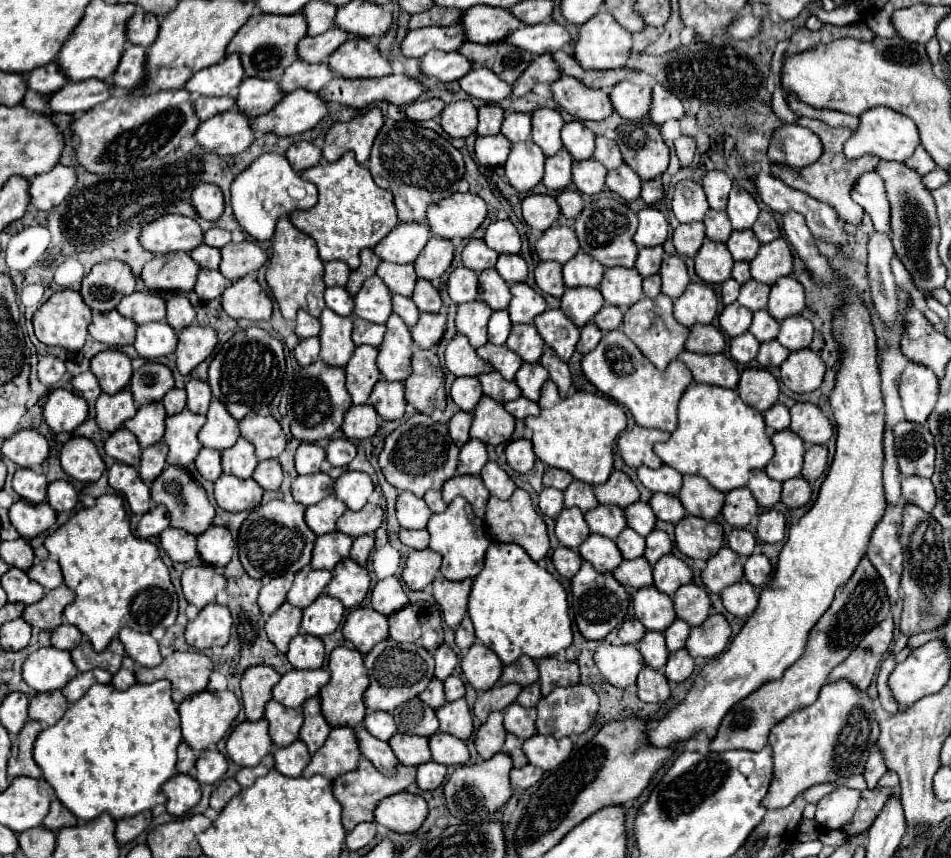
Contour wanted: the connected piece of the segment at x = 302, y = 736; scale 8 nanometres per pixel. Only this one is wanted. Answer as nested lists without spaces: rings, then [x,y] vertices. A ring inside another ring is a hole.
[[[313,696],[309,698],[305,704],[303,704],[303,716],[305,716],[305,722],[301,726],[301,732],[299,732],[299,740],[303,740],[309,748],[309,754],[315,754],[323,742],[327,740],[329,732],[331,732],[331,726],[325,722],[325,718],[321,716],[321,710],[319,710],[319,698]]]

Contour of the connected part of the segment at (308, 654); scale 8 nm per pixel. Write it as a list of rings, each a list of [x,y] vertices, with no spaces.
[[[297,634],[289,644],[287,660],[293,668],[321,668],[325,660],[325,648],[321,638]]]

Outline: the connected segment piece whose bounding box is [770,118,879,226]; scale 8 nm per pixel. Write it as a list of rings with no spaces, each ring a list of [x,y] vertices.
[[[797,118],[795,124],[801,124],[801,126],[809,128],[809,130],[813,130],[813,132],[821,138],[821,142],[823,142],[823,154],[821,154],[821,158],[819,158],[815,164],[811,164],[811,166],[807,166],[807,168],[801,168],[801,170],[787,170],[787,166],[770,164],[771,174],[783,180],[787,186],[791,186],[791,188],[795,188],[795,190],[801,190],[801,192],[809,194],[809,196],[815,198],[815,200],[829,202],[831,206],[835,206],[835,210],[839,212],[839,216],[841,216],[847,224],[859,226],[859,224],[863,222],[863,214],[865,214],[865,212],[863,212],[863,208],[861,208],[857,202],[853,202],[851,190],[853,190],[853,186],[857,184],[857,180],[861,178],[861,174],[875,170],[879,158],[875,158],[873,154],[865,154],[865,156],[855,158],[855,160],[845,158],[845,154],[843,154],[843,144],[845,144],[845,142],[851,138],[851,134],[853,134],[849,128],[831,128],[831,126],[825,126],[825,122],[821,122],[821,120],[811,120],[811,118]]]

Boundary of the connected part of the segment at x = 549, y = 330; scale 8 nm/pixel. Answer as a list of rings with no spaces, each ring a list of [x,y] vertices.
[[[545,310],[533,320],[533,324],[545,344],[567,362],[579,340],[579,328],[561,310]]]

